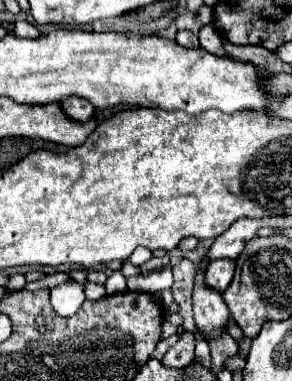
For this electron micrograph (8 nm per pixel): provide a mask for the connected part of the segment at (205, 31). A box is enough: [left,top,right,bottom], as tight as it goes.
[199,22,229,56]

